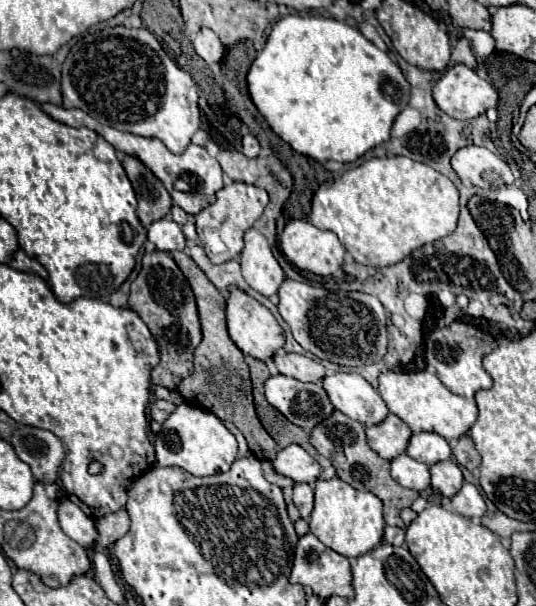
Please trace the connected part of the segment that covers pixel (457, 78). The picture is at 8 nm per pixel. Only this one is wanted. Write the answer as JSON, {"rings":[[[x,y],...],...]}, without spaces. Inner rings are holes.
{"rings":[[[463,64],[447,68],[433,86],[433,98],[447,116],[457,120],[473,120],[499,102],[497,90]]]}

